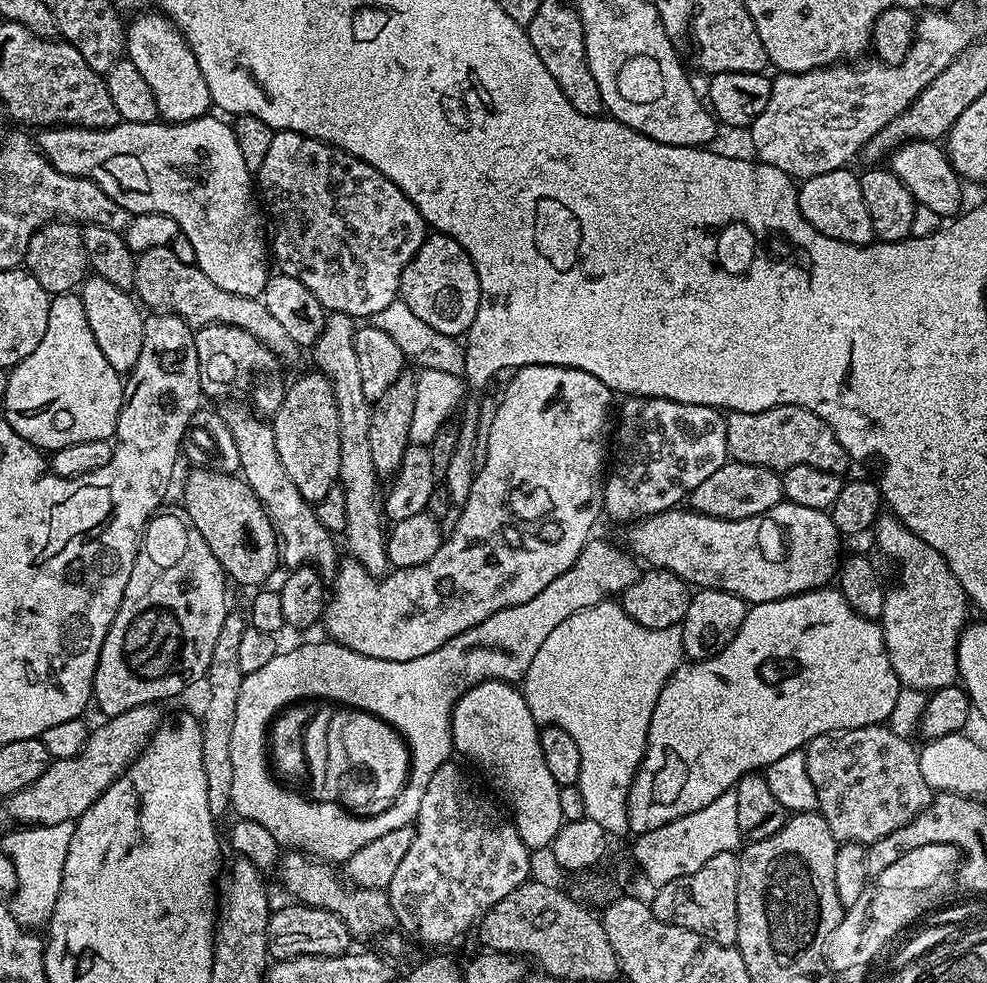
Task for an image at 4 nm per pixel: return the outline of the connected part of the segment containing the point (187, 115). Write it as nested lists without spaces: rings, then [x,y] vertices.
[[[144,10],[136,16],[126,28],[126,59],[134,62],[138,74],[146,78],[151,92],[154,94],[154,102],[158,102],[160,120],[180,124],[183,120],[196,120],[200,116],[209,115],[213,107],[210,98],[210,86],[206,86],[206,78],[202,78],[202,70],[198,70],[198,58],[194,58],[194,50],[186,42],[186,38],[177,30],[176,25],[159,10]]]

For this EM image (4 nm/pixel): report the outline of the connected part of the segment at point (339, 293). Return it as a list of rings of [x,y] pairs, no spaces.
[[[277,131],[254,180],[267,215],[276,219],[276,229],[270,232],[270,256],[279,271],[298,278],[329,313],[376,318],[379,312],[397,303],[402,270],[418,254],[430,229],[414,202],[386,174],[320,140],[297,132]]]

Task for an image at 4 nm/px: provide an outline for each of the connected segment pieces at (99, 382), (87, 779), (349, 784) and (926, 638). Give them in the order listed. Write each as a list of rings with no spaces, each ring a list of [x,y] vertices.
[[[56,294],[51,297],[51,302],[50,318],[46,322],[46,334],[42,334],[42,342],[38,342],[38,347],[34,350],[34,354],[30,354],[30,358],[22,358],[22,362],[15,364],[8,372],[6,398],[2,402],[3,419],[8,420],[13,430],[22,434],[22,438],[26,438],[34,447],[41,450],[55,450],[62,446],[74,446],[74,442],[111,441],[116,435],[116,423],[120,417],[120,407],[126,402],[124,380],[121,373],[116,372],[114,366],[110,366],[110,362],[106,362],[106,358],[102,358],[102,350],[98,350],[98,342],[94,342],[94,334],[90,334],[90,322],[86,322],[86,310],[82,306],[79,295]]]
[[[154,704],[134,706],[134,710],[105,719],[101,728],[93,727],[81,752],[70,758],[52,760],[42,778],[7,797],[8,812],[17,820],[15,823],[20,826],[54,826],[79,820],[136,759],[156,731],[156,711],[158,708]]]
[[[343,710],[344,712],[336,712],[332,717],[324,716],[321,718],[313,718],[308,727],[303,729],[304,744],[308,748],[324,748],[324,752],[320,752],[312,760],[312,784],[316,788],[320,788],[319,799],[324,802],[335,802],[341,806],[351,806],[353,809],[359,810],[361,813],[368,814],[373,811],[372,804],[380,804],[376,806],[388,806],[392,801],[399,798],[404,787],[408,785],[408,774],[410,771],[410,759],[408,760],[408,748],[404,745],[405,737],[397,732],[392,725],[380,720],[377,716],[373,716],[370,712],[361,712],[359,710]]]
[[[882,514],[874,525],[876,530],[876,548],[878,552],[896,560],[900,573],[896,576],[896,585],[889,587],[884,593],[884,609],[879,618],[879,626],[884,632],[886,650],[890,654],[890,664],[894,666],[894,674],[898,674],[901,685],[905,688],[916,688],[919,692],[931,694],[940,688],[957,683],[959,672],[958,654],[960,635],[969,623],[968,608],[970,601],[962,590],[958,578],[946,566],[942,554],[934,550],[934,546],[926,546],[918,534],[907,528],[897,516]]]

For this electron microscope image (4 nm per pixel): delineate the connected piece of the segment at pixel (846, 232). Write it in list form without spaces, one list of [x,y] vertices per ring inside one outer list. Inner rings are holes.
[[[845,166],[803,181],[799,185],[796,197],[802,210],[802,218],[806,218],[806,222],[810,222],[814,230],[838,242],[863,246],[873,243],[876,235],[870,222],[870,210],[866,210],[866,202],[862,202],[859,175],[855,171],[852,173],[850,169],[851,167]]]

